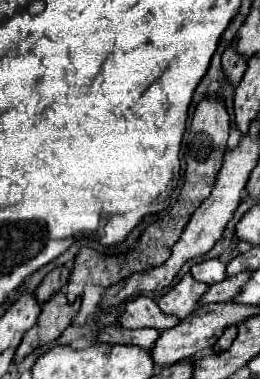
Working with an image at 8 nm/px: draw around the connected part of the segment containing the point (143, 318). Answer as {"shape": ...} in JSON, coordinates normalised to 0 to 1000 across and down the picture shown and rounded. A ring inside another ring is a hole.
{"shape":[[[523,781],[515,792],[485,797],[477,823],[454,834],[454,850],[477,865],[600,865],[638,871],[677,860],[692,844],[677,834],[615,823],[608,802],[577,781]]]}

